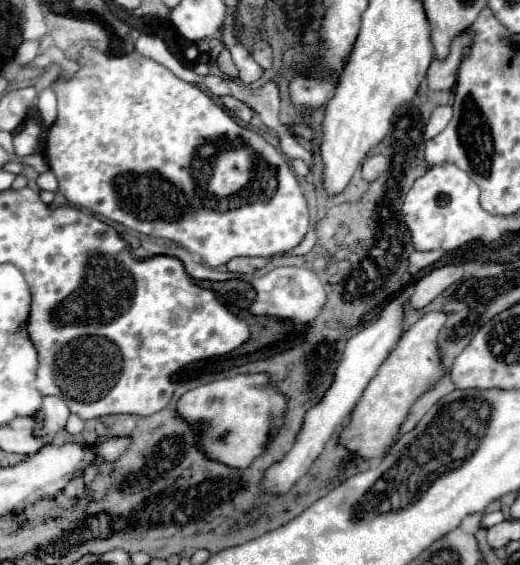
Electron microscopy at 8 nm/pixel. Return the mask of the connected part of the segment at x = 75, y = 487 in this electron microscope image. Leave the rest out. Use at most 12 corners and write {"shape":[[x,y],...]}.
{"shape":[[81,471],[66,486],[64,493],[75,501],[74,496],[85,488]]}

